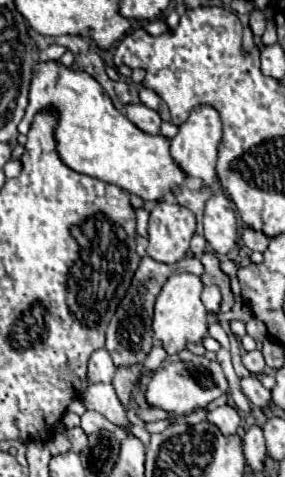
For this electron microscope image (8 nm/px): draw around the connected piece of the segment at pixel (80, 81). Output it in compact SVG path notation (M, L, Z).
M37 61L33 73L29 107L19 123L19 133L27 134L37 113L53 111L57 115L57 153L69 169L127 189L145 201L157 201L187 179L169 155L169 141L163 135L153 137L137 129L113 107L111 99L103 93L103 87L89 73L71 69L59 61Z

